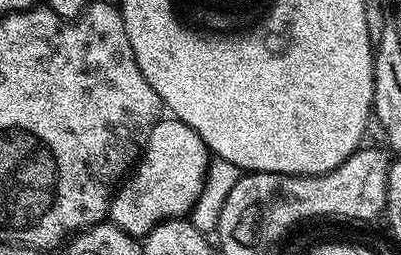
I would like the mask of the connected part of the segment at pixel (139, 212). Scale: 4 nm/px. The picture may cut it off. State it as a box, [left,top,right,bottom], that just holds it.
[108,117,211,237]

